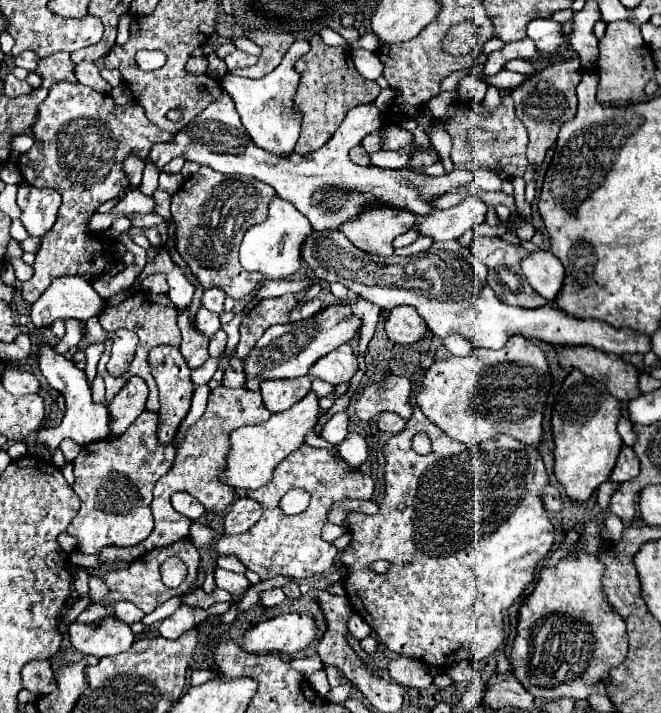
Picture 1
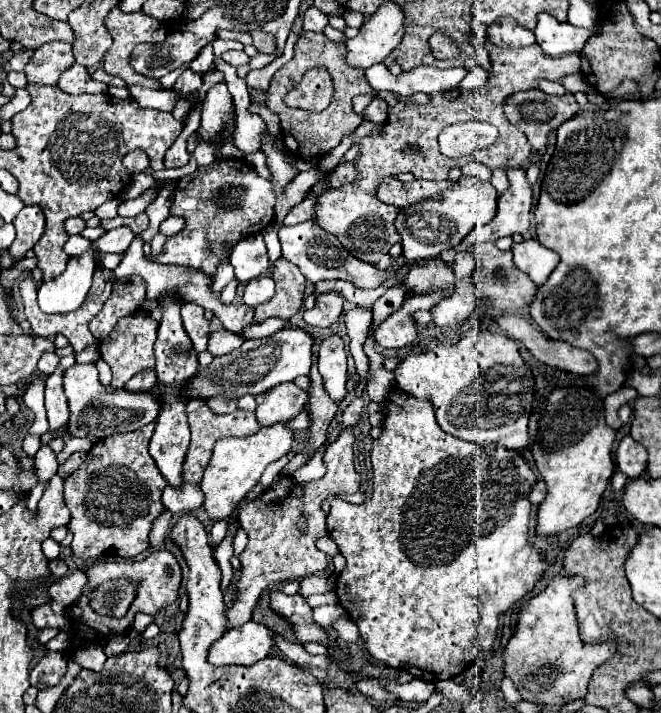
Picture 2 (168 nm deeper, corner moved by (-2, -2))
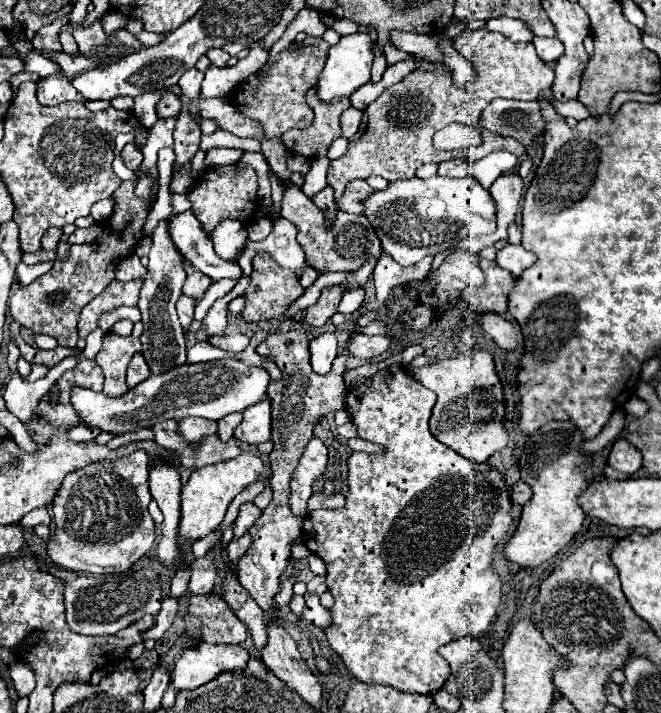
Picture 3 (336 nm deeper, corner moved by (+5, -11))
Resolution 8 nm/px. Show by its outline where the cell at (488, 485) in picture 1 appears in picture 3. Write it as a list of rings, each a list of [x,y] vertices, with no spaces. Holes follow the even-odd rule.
[[[392,364],[384,370],[378,370],[374,376],[366,378],[364,382],[352,386],[346,392],[346,412],[350,414],[350,420],[358,430],[358,438],[366,438],[370,442],[384,444],[386,452],[382,456],[366,456],[364,452],[354,452],[348,458],[348,492],[344,494],[346,496],[344,508],[314,510],[308,516],[304,516],[304,524],[302,524],[302,542],[312,554],[316,554],[324,560],[326,586],[328,586],[330,594],[334,596],[334,606],[330,608],[332,622],[328,624],[328,628],[324,628],[330,648],[340,656],[340,660],[344,662],[344,666],[348,668],[352,678],[366,682],[366,684],[392,686],[400,692],[410,692],[410,694],[434,694],[444,686],[446,678],[450,676],[450,668],[448,668],[448,662],[436,652],[442,644],[464,638],[468,634],[480,638],[486,632],[486,628],[490,626],[490,622],[500,606],[500,600],[502,600],[500,578],[492,570],[492,552],[494,552],[494,546],[504,538],[504,534],[512,522],[510,492],[506,490],[502,474],[488,464],[472,464],[470,460],[466,460],[458,452],[440,444],[430,434],[428,420],[430,420],[430,412],[434,408],[434,402],[436,402],[436,394],[430,392],[428,388],[424,388],[418,380],[414,380],[414,376],[406,370],[404,364]]]

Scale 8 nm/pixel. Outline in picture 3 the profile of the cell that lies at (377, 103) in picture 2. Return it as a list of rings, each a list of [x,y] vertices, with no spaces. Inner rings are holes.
[[[348,108],[342,112],[340,116],[340,126],[342,126],[342,136],[344,138],[352,138],[358,130],[358,124],[360,124],[360,118],[362,118],[362,112],[356,110],[356,108]]]

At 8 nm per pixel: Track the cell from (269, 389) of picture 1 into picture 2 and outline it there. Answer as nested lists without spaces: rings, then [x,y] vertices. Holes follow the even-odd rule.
[[[281,383],[263,395],[257,395],[257,419],[263,427],[275,423],[287,423],[297,417],[309,399],[309,395],[295,383]]]

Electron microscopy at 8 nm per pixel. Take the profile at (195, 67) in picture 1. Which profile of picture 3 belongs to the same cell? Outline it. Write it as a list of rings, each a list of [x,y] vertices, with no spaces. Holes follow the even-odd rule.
[[[164,92],[162,98],[156,104],[156,114],[158,118],[174,118],[182,108],[182,102],[178,100],[178,96],[174,96],[172,92]]]

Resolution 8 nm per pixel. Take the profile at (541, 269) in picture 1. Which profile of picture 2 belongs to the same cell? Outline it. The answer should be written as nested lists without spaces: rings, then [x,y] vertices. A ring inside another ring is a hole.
[[[533,239],[531,241],[523,241],[523,243],[515,243],[511,251],[513,251],[515,265],[523,273],[527,273],[537,287],[541,287],[549,279],[551,271],[559,263],[559,257],[551,249],[539,245]]]

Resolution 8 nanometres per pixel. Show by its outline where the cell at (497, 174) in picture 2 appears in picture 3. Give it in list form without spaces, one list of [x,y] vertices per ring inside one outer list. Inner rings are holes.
[[[492,152],[482,160],[474,162],[474,176],[478,182],[488,190],[492,186],[492,180],[496,180],[500,174],[506,174],[514,170],[518,164],[518,158],[510,152]]]

